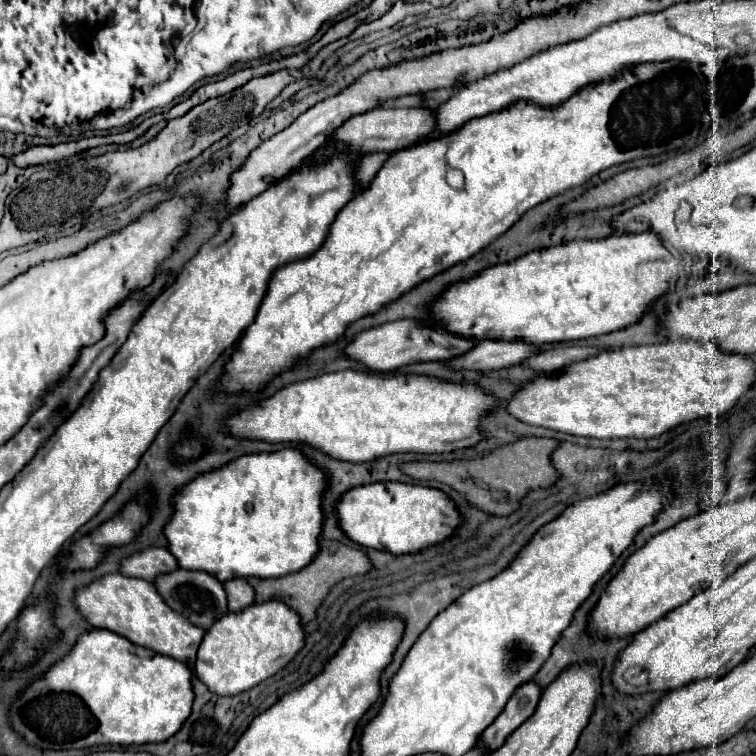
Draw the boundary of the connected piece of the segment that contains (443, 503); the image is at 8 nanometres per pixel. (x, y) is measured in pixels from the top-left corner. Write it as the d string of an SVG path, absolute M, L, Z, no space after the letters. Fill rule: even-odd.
M374 482L348 490L336 504L336 516L340 530L350 540L364 548L386 550L390 554L420 552L446 540L462 522L454 502L442 490L402 482ZM408 516L414 518L414 526L404 526Z

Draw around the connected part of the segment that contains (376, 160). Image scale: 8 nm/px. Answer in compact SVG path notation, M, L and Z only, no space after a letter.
M380 152L380 154L372 154L372 156L362 156L360 164L358 164L358 172L356 172L356 178L360 180L360 184L368 186L372 182L372 178L376 176L376 172L382 168L384 160L388 158L388 154Z

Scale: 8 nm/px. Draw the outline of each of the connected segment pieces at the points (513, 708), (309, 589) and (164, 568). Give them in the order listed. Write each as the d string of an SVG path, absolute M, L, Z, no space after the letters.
M530 680L530 682L524 682L512 694L506 708L500 712L500 716L482 732L484 740L488 740L488 744L492 744L492 750L500 748L504 744L506 736L512 734L514 728L518 728L522 722L526 722L534 714L536 704L540 700L540 692L542 692L540 686L534 680Z
M320 540L320 550L318 550L314 560L306 568L302 568L302 570L298 570L294 574L282 576L282 578L264 578L264 580L262 578L248 578L248 584L256 592L256 602L280 600L280 602L288 604L300 616L302 624L306 624L306 622L310 622L316 616L316 608L326 598L326 594L328 594L332 584L340 582L346 576L364 574L370 568L372 566L370 566L370 560L368 560L364 550L344 546L344 544L336 542L336 540Z
M146 548L122 560L120 572L124 576L142 578L154 582L154 578L162 572L172 572L178 568L176 558L166 548Z

